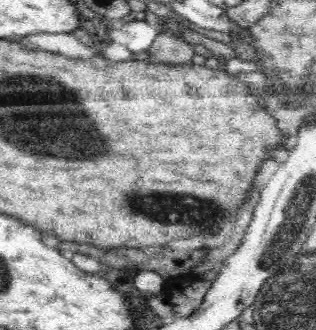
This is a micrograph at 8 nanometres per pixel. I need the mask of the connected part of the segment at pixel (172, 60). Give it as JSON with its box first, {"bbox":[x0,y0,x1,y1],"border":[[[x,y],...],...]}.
{"bbox":[147,34,195,65],"border":[[[158,34],[152,45],[147,49],[154,64],[184,65],[190,64],[195,52],[189,43],[178,39],[175,35]]]}

